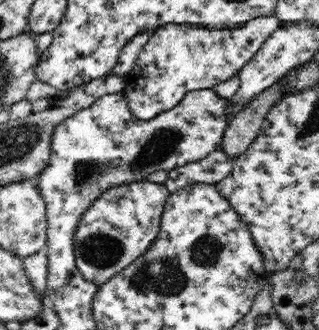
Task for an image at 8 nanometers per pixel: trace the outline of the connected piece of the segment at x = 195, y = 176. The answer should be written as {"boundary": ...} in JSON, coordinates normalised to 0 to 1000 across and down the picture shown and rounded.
{"boundary":[[[690,448],[658,461],[639,482],[539,509],[527,518],[517,564],[549,585],[571,570],[618,558],[693,552],[730,509],[737,476],[712,473]]]}

